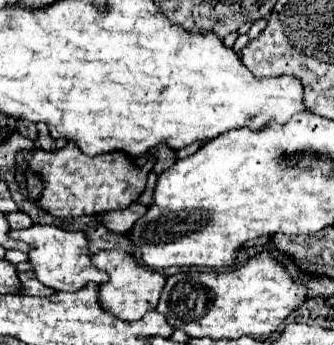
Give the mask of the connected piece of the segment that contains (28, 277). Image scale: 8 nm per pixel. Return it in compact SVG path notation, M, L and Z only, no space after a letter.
M25 271L25 273L19 273L19 281L21 281L21 295L43 295L47 297L49 293L53 293L55 289L49 289L45 287L43 283L39 283L35 279L35 273L33 271Z

